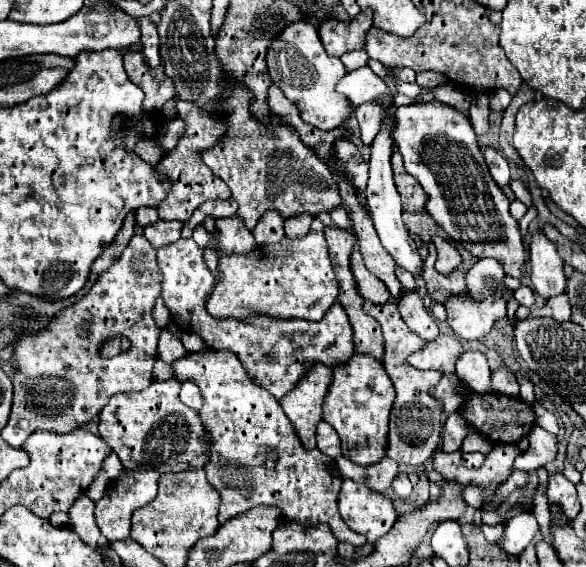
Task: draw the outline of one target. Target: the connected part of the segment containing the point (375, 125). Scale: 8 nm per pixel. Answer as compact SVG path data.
M383 100L361 104L355 110L355 116L359 120L359 128L361 128L361 140L365 144L371 144L373 138L377 136L377 130L379 130L379 126L383 122L385 110L387 110L387 104Z

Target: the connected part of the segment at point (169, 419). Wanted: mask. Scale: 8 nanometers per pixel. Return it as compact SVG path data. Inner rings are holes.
M173 378L165 382L153 382L147 390L133 392L133 394L115 394L105 410L99 414L99 434L101 438L111 446L111 450L119 456L125 470L141 470L141 466L149 466L151 470L163 472L181 472L191 468L201 468L205 462L209 462L209 446L211 438L205 426L201 426L199 412L193 408L187 408L179 400L179 388Z

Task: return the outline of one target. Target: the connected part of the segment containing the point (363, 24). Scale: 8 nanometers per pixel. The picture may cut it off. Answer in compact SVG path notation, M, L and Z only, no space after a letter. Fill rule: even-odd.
M363 10L351 22L341 22L337 18L329 18L319 26L321 42L329 56L341 56L349 50L358 50L364 47L365 37L371 24L373 12Z

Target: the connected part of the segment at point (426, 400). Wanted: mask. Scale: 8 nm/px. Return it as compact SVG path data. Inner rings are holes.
M365 302L365 312L369 316L373 316L383 330L383 338L385 338L385 354L383 354L383 368L387 370L397 398L391 410L391 420L389 420L389 448L387 448L387 456L399 464L407 464L407 466L421 466L427 458L431 458L439 444L441 444L441 432L443 432L443 406L441 400L435 398L431 394L429 388L439 384L441 374L437 374L437 370L417 370L413 368L407 358L421 350L425 346L425 340L419 338L415 332L411 332L405 322L401 320L401 316L397 314L397 306L395 302L387 302L387 304L371 304Z

